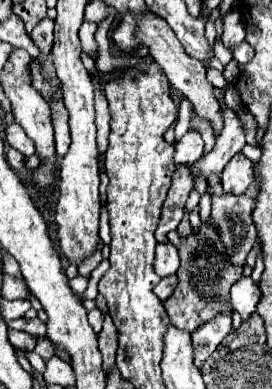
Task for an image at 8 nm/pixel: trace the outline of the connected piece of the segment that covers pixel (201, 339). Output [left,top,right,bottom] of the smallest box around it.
[192,314,232,368]

